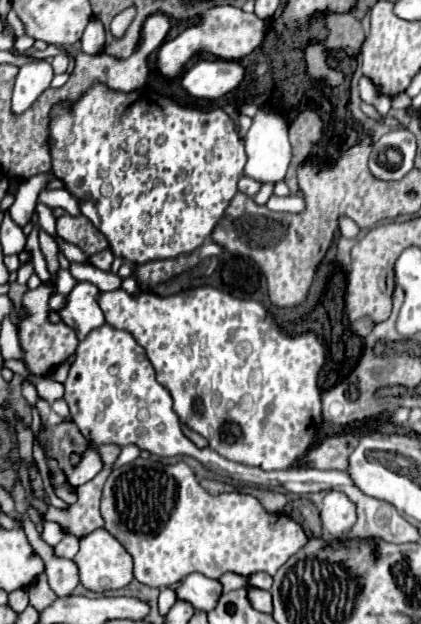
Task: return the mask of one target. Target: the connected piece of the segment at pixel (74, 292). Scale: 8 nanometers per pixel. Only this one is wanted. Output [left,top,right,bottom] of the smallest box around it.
[58,282,106,340]

